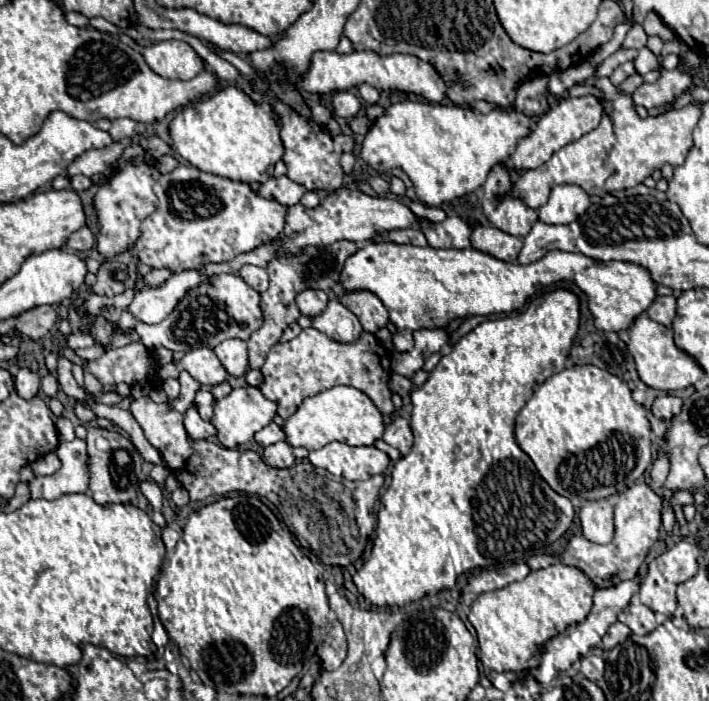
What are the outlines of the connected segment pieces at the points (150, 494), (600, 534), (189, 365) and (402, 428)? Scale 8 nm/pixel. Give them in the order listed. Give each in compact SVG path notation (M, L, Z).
M150 480L142 482L139 488L153 508L153 513L151 515L152 521L160 526L160 528L164 528L167 522L162 514L163 494L161 488Z
M590 500L580 508L584 538L596 544L608 544L614 536L612 504L608 500Z
M198 348L192 352L186 352L184 358L178 362L180 370L186 370L194 380L198 380L204 386L216 386L226 380L228 372L216 358L214 350L210 348Z
M396 416L388 426L386 426L386 432L384 432L384 442L398 448L402 452L402 456L406 456L412 448L412 442L414 442L414 436L412 436L412 430L410 430L410 422L402 416Z

